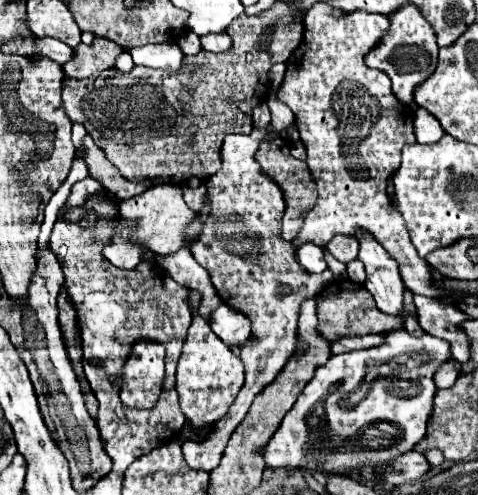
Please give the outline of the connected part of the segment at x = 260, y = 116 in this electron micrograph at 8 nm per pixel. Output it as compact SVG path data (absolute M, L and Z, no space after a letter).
M260 104L254 108L254 126L266 126L270 124L270 110L266 104Z

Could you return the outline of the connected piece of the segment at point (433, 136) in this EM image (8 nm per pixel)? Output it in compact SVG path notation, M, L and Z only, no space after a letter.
M424 108L416 110L416 138L418 144L434 144L444 136L440 122Z

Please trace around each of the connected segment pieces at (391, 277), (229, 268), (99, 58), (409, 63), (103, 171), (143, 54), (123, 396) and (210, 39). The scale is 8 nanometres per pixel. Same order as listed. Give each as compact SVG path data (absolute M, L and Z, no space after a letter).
M358 234L358 242L360 242L358 258L364 262L366 274L368 274L368 278L364 282L364 288L374 296L378 310L382 310L384 314L390 314L390 316L400 316L404 320L404 328L412 336L422 336L424 330L418 328L416 314L410 314L410 312L404 310L404 290L406 290L406 286L402 282L402 276L400 276L400 270L398 270L398 262L380 244L376 244L374 238L368 238L368 234Z
M204 228L200 238L196 238L196 242L192 244L192 254L196 262L200 262L200 266L204 266L210 272L210 280L218 290L222 302L228 302L228 306L252 318L252 330L256 330L256 338L240 352L240 358L246 368L246 382L238 392L238 398L230 406L228 414L220 422L216 422L208 438L204 438L202 442L186 440L182 444L182 452L188 466L204 470L208 474L218 466L232 432L244 420L252 400L278 376L288 358L296 352L296 326L300 316L300 304L308 298L314 298L328 282L332 282L330 270L322 272L320 276L306 272L294 258L292 244L284 242L276 234L254 240L242 240L236 238L236 234L232 238L226 238L226 234L220 236L224 238L216 238L212 230Z
M94 38L90 46L76 46L72 60L64 64L62 70L66 78L86 78L102 70L108 70L116 60L116 54L120 52L122 50L116 46L116 42L110 42L106 38Z
M402 4L396 12L392 12L388 16L388 20L390 20L388 32L364 56L364 64L368 68L388 74L388 78L392 80L394 96L402 104L410 104L414 100L412 98L414 86L424 82L424 78L428 78L432 74L432 70L436 68L436 58L438 58L436 34L432 34L432 26L428 26L428 22L420 16L420 10L416 10L416 6L412 6L412 4Z
M84 136L82 142L84 150L82 152L74 152L74 158L82 158L88 166L90 174L96 174L96 178L100 178L100 182L104 182L104 186L116 194L120 200L138 196L140 192L144 192L146 188L150 188L150 182L128 182L126 178L120 176L120 172L116 170L116 166L106 158L106 154L96 146L96 142L90 136Z
M176 42L146 44L146 46L134 46L134 48L120 46L120 48L132 56L135 65L150 66L150 68L178 70L184 58Z
M136 342L122 366L120 400L126 408L150 410L156 406L164 380L166 350L158 342Z
M226 32L200 36L200 42L202 42L202 48L208 52L224 52L224 50L228 50L228 46L232 46L232 40L228 38Z

